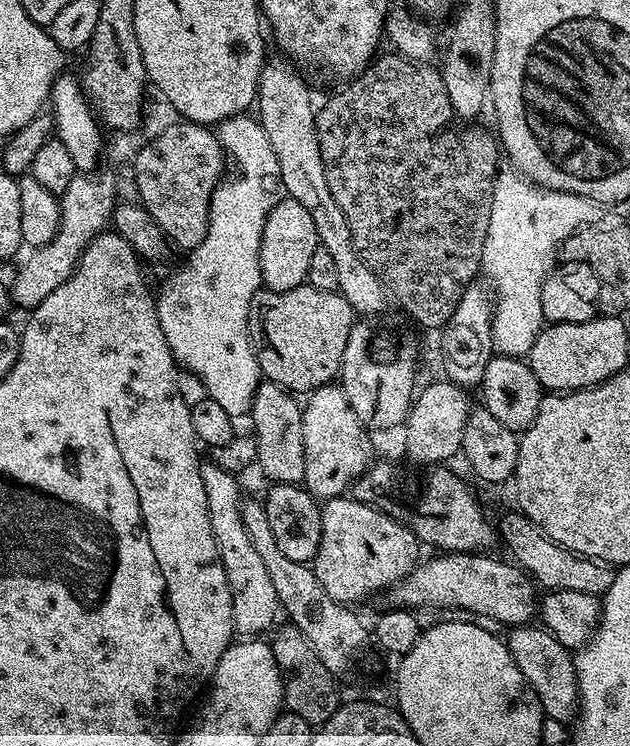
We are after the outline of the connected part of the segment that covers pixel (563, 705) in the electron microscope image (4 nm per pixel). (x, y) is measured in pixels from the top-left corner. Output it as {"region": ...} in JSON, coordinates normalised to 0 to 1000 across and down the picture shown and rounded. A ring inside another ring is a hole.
{"region":[[[819,839],[803,853],[806,870],[813,873],[816,887],[822,887],[822,898],[835,909],[835,914],[844,921],[844,928],[854,936],[863,958],[871,966],[884,965],[895,971],[913,966],[917,960],[917,940],[921,926],[914,913],[914,887],[910,875],[886,855],[879,855],[862,839]]]}

